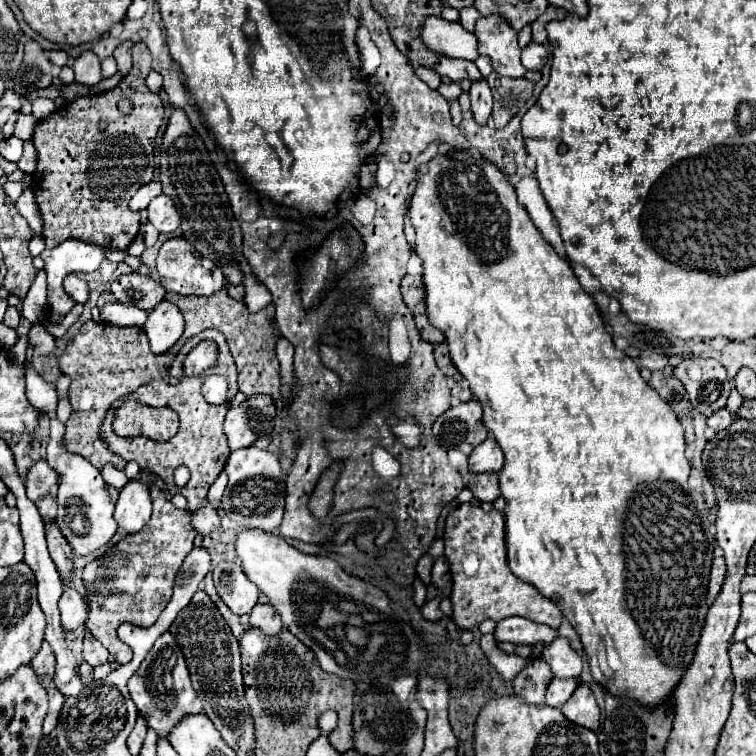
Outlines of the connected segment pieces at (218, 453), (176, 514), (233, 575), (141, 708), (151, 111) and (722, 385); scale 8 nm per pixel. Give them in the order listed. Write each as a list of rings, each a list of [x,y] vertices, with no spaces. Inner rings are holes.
[[[164,376],[150,380],[148,384],[144,384],[142,388],[138,388],[136,392],[128,394],[122,399],[113,402],[110,409],[118,408],[124,400],[134,400],[152,407],[172,408],[178,416],[180,416],[180,430],[176,432],[176,436],[172,436],[166,442],[158,442],[146,436],[130,436],[130,438],[122,438],[112,430],[112,420],[114,420],[114,410],[108,412],[108,416],[104,418],[104,426],[102,426],[102,440],[108,442],[110,450],[120,454],[124,460],[134,460],[140,464],[142,470],[150,470],[152,474],[156,474],[168,488],[170,494],[182,494],[188,500],[188,508],[190,512],[196,512],[202,502],[206,500],[208,488],[212,486],[212,482],[216,480],[216,476],[222,472],[230,448],[226,444],[226,436],[222,432],[222,422],[224,422],[224,414],[226,414],[226,404],[208,404],[202,396],[202,378],[182,378],[178,384],[168,384],[168,380]],[[178,466],[188,466],[190,468],[190,482],[186,486],[176,486],[172,474]]]
[[[152,486],[150,492],[154,510],[148,526],[120,540],[106,554],[86,564],[82,572],[90,608],[86,626],[106,646],[106,650],[118,664],[126,664],[132,660],[132,648],[116,636],[116,628],[124,622],[132,622],[142,628],[154,624],[172,596],[174,576],[180,570],[186,552],[192,550],[196,538],[194,528],[190,528],[190,512],[174,508],[172,502],[166,500],[164,492],[156,486]]]
[[[226,562],[214,568],[214,586],[220,598],[234,614],[250,614],[258,600],[258,588],[246,578],[246,572],[236,562]]]
[[[164,632],[154,642],[152,650],[148,652],[148,656],[140,664],[140,668],[128,680],[128,690],[130,690],[132,700],[138,706],[138,712],[148,720],[150,728],[154,728],[158,732],[158,736],[168,736],[172,726],[184,714],[202,712],[202,702],[196,698],[196,692],[192,688],[186,660],[184,660],[180,646],[176,644],[176,640],[170,632]]]
[[[144,42],[134,44],[132,58],[132,72],[116,88],[102,94],[76,98],[68,106],[58,108],[52,116],[40,120],[34,130],[32,142],[38,150],[38,166],[34,172],[32,190],[36,194],[36,204],[44,220],[42,238],[46,242],[46,248],[56,248],[68,238],[80,238],[90,244],[122,250],[128,248],[128,244],[140,230],[140,216],[132,214],[128,202],[136,194],[136,190],[148,184],[154,176],[154,138],[162,124],[164,106],[158,96],[144,84],[144,78],[152,68],[152,54],[148,46]],[[124,98],[132,102],[130,114],[122,114],[118,110],[118,102]],[[100,120],[106,120],[106,130],[98,128]]]
[[[684,360],[674,368],[674,376],[684,384],[688,398],[698,412],[712,416],[726,406],[732,386],[726,368],[718,360]]]

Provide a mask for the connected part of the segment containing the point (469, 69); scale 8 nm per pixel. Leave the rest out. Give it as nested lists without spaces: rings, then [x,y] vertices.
[[[440,56],[438,58],[438,62],[434,64],[434,68],[432,68],[436,74],[440,74],[440,76],[448,76],[450,80],[464,80],[464,78],[468,78],[468,80],[478,80],[482,74],[478,72],[478,68],[476,68],[476,64],[474,62],[466,62],[466,60],[454,60],[454,58],[444,58],[444,56]]]

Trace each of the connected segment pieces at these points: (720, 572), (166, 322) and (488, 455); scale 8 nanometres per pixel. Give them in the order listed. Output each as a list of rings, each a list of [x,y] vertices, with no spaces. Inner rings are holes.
[[[716,556],[712,562],[712,572],[710,572],[710,584],[708,584],[708,596],[710,602],[716,598],[716,594],[720,592],[720,586],[724,582],[724,574],[726,574],[726,564],[722,556]]]
[[[162,300],[162,304],[158,304],[158,308],[154,308],[148,314],[144,332],[150,340],[152,352],[156,352],[156,354],[166,352],[184,332],[184,318],[182,318],[178,306]]]
[[[490,436],[474,448],[468,456],[470,472],[498,472],[504,466],[504,452],[498,442]]]

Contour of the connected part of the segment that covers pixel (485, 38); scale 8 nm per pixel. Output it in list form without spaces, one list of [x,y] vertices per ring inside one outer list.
[[[502,14],[480,16],[474,28],[474,34],[480,42],[478,52],[492,58],[494,70],[500,76],[508,76],[508,78],[524,76],[526,68],[522,68],[522,62],[520,62],[518,32],[510,28],[510,24]]]

